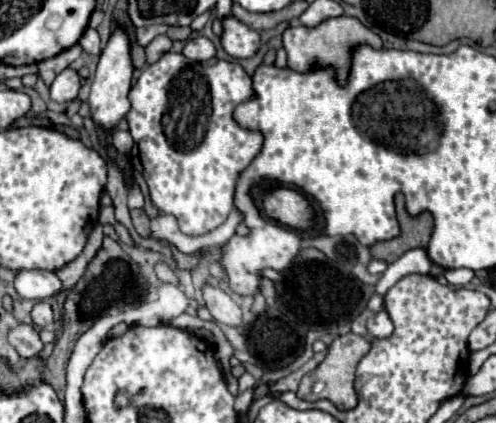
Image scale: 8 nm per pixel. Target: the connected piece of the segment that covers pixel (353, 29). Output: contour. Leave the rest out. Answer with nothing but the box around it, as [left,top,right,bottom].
[283,16,383,86]

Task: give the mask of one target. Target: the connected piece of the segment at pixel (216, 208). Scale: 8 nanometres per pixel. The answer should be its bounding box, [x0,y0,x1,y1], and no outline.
[127,52,263,236]

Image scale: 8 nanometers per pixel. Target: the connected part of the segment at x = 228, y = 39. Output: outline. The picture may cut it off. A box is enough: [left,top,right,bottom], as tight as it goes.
[221,18,261,58]

